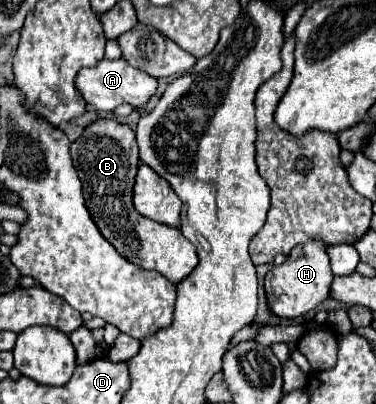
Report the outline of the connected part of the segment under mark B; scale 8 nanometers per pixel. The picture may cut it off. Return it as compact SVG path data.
M95 120L71 144L71 156L83 182L87 208L101 234L117 248L117 252L141 268L157 270L173 284L187 278L199 262L195 246L179 228L149 220L133 208L133 182L139 166L135 132L127 124L115 120Z

